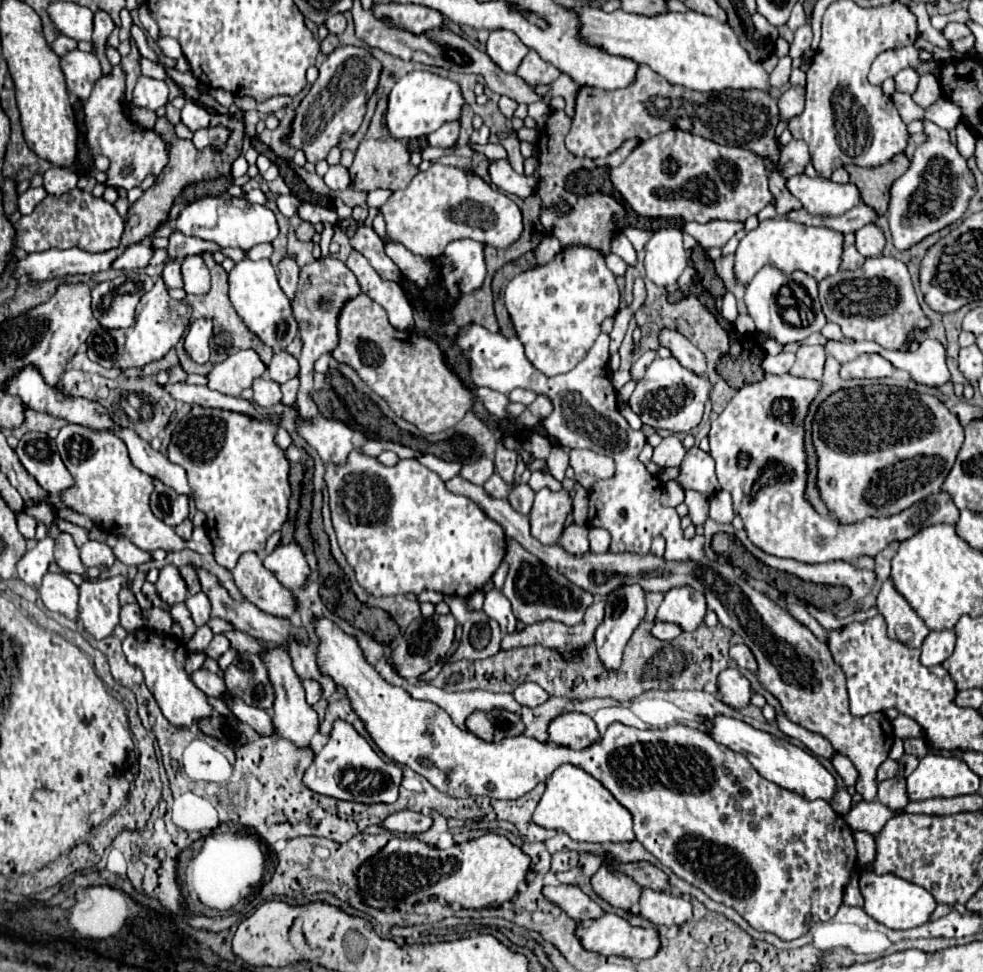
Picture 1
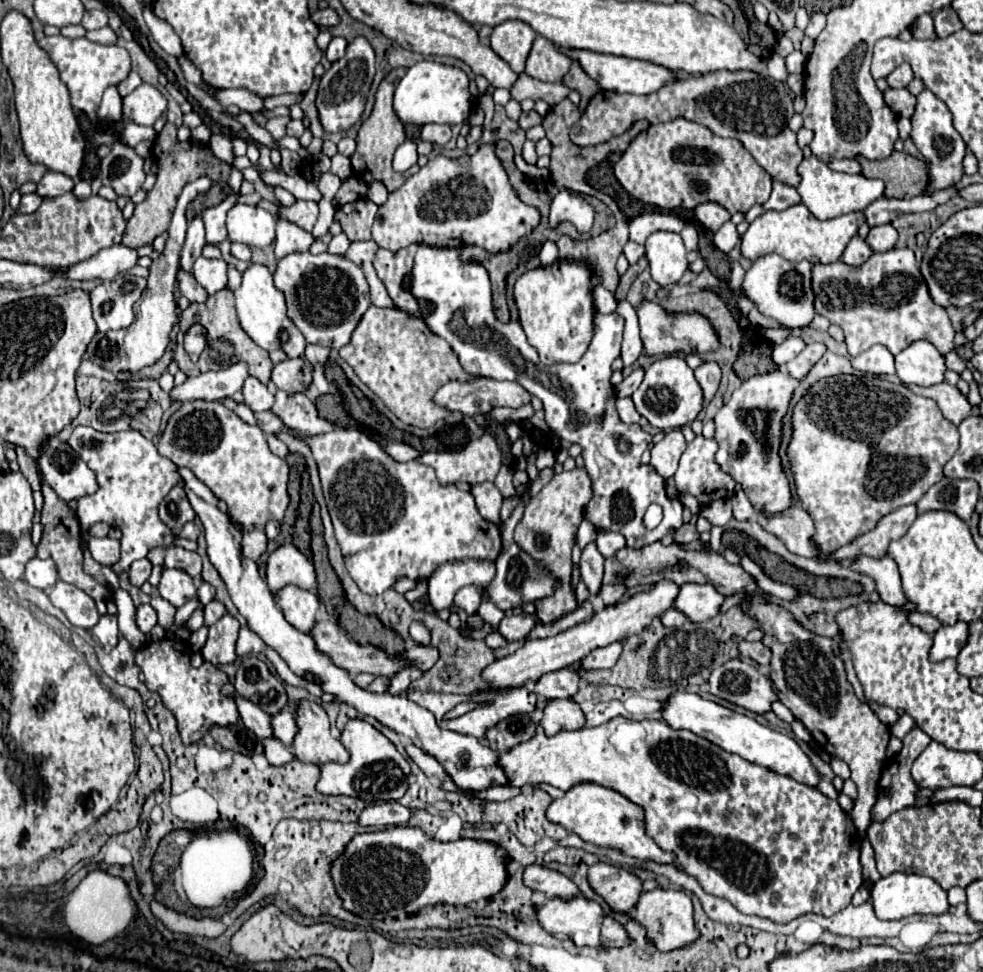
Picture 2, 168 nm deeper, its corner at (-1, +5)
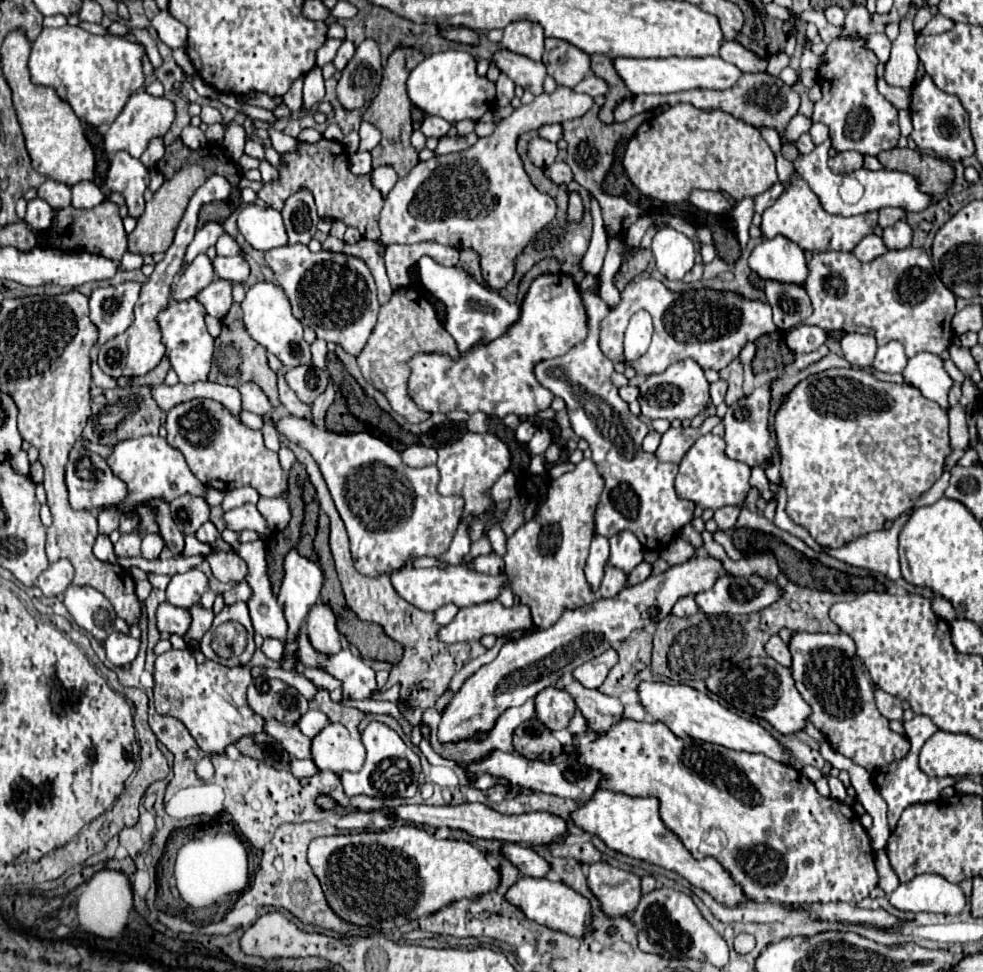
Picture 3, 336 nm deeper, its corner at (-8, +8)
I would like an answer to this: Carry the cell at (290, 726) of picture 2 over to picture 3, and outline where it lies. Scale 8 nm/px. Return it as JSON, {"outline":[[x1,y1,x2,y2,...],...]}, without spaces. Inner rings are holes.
{"outline":[[309,710,305,712,299,722,297,722,297,728,307,736,307,738,315,738,321,730,323,730,323,724,329,724,327,716,323,716,323,712,319,710]]}

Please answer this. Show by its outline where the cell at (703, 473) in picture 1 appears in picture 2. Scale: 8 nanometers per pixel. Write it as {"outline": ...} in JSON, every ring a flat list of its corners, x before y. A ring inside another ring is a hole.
{"outline":[[698,435,692,443,688,443,682,459,680,459,680,467,678,471,674,473,674,479,676,479,676,487,682,491,682,493,688,493,688,495,694,495,698,499,698,503,704,507,704,505,710,505,712,501,716,499,728,499,734,495,734,485,736,481,724,473,720,469,720,465,716,463,714,455,718,451,718,445,714,439,706,439,702,435]]}

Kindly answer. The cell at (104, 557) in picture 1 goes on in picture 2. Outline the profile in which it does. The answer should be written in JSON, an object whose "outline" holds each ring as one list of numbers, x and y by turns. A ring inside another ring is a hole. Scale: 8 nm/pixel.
{"outline":[[92,537,88,549,92,557,102,565,112,565,120,559,120,541,110,539,110,537,102,537,102,539]]}

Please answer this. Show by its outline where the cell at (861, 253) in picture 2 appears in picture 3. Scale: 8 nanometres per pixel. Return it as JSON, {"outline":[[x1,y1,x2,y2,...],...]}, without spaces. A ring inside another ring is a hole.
{"outline":[[869,234,869,236,864,237,863,240,855,246,855,250,853,250,853,254,855,254,859,260,863,260,863,262,869,262,869,260,881,256,883,252,887,252,887,248,882,238,875,234]]}

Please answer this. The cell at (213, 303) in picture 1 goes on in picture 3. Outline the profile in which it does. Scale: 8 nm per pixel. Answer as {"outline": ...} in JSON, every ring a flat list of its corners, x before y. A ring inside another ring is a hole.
{"outline":[[233,302,231,310,227,312,227,316,221,320,221,334,215,338,215,356,213,356,219,372,223,374,221,376,221,382,223,384,231,384,231,386,239,386,243,382,257,382,263,392,267,392,269,400,273,406,279,404,279,398,277,398,277,374,269,368,267,364,267,350,257,344,249,334,247,330,243,328,243,320,241,320,241,306,237,302]]}

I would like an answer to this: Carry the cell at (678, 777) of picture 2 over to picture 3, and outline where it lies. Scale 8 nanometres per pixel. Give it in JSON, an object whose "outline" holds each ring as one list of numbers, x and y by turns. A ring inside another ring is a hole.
{"outline":[[619,720,617,724,613,724,605,734,599,732,585,732,583,736,573,734,569,744,563,744,563,752,571,754,573,760,577,760,579,764,595,770,601,774,601,788,613,790,613,792,623,792,629,796,653,796,659,800,659,816,663,820,663,824,679,836,679,840,683,842,683,846,697,858,707,858,713,856,733,878,733,882,737,886,741,886,743,894,749,900,757,900,757,902,771,902,771,904,783,904,783,906,793,906,793,908,801,908,801,906,811,906,811,904,827,904,827,902,851,902,857,904,863,898,869,896,869,892,877,886,877,872,875,872,875,862,873,862,873,852,869,846,867,838,861,838,859,830,865,830,855,814,855,810,835,798,823,798,815,784,805,778,799,770,795,770,793,766,787,764,779,764,763,754,749,754,749,752,737,752,737,750,727,750,723,746,717,744,709,744,709,742,701,742,695,738,679,738,675,736,663,722,637,722,637,720]]}

